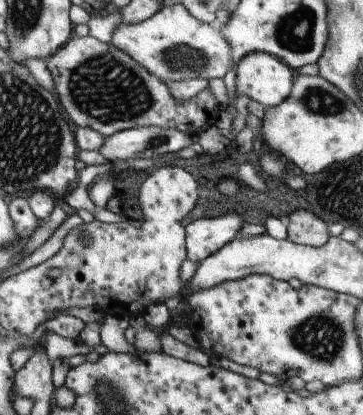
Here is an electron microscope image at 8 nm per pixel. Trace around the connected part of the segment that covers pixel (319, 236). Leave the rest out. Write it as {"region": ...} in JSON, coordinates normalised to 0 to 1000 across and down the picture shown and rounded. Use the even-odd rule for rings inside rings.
{"region":[[[818,504],[782,528],[791,578],[829,593],[884,595],[909,571],[901,542],[846,504]]]}

